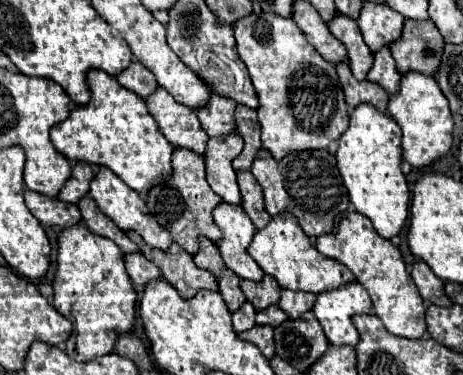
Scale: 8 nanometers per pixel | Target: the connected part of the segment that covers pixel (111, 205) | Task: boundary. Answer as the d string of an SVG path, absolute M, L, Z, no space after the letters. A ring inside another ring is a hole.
M100 168L98 174L94 176L92 184L90 184L90 196L96 200L98 208L114 222L120 226L120 230L134 230L138 232L146 244L150 244L152 248L158 250L168 250L172 244L172 236L166 228L162 228L156 218L148 212L144 198L138 192L132 192L132 188L128 188L114 172L108 172L108 168Z

